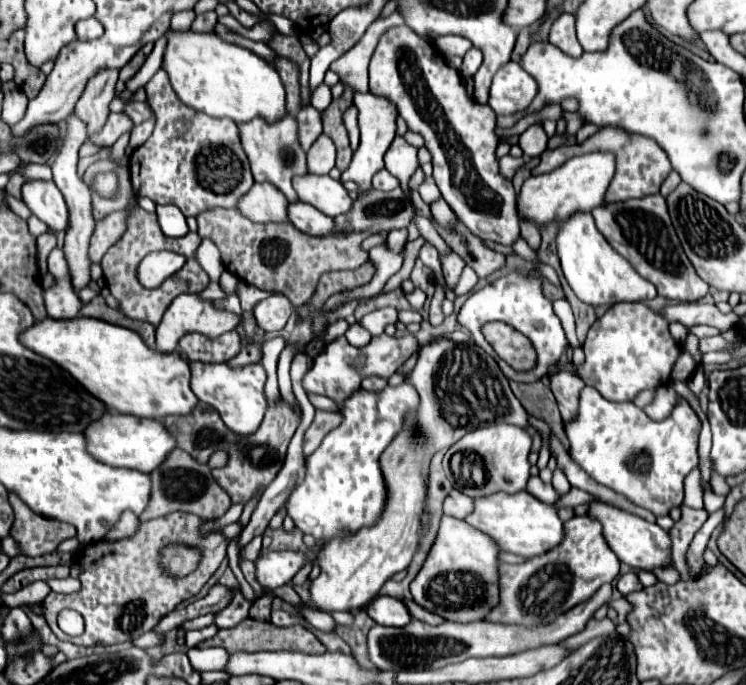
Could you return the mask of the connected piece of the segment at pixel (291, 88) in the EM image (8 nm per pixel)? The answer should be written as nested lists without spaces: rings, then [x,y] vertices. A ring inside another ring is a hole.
[[[279,57],[273,67],[279,71],[279,75],[283,79],[283,85],[287,89],[287,105],[291,109],[291,115],[299,113],[301,103],[299,103],[299,77],[297,77],[297,67],[291,61],[283,59],[283,57]]]

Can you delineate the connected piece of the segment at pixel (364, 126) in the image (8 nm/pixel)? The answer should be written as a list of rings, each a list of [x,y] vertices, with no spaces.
[[[353,91],[353,99],[355,99],[355,107],[359,109],[359,129],[361,129],[361,141],[357,151],[353,153],[351,165],[347,167],[347,171],[343,171],[341,177],[345,177],[343,181],[351,179],[353,183],[357,183],[357,191],[359,193],[367,193],[373,189],[373,175],[379,173],[383,169],[383,157],[391,145],[391,141],[395,139],[395,107],[391,107],[389,101],[383,101],[381,97],[375,97],[373,93],[359,93]]]

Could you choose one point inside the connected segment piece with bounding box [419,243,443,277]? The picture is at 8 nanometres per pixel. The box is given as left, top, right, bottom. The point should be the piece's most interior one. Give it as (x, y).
(428, 254)

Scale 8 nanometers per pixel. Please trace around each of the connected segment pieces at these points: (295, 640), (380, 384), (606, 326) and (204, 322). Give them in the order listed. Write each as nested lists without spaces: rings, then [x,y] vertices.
[[[243,619],[239,625],[231,627],[231,629],[219,629],[217,635],[213,639],[201,641],[197,647],[225,647],[229,651],[279,651],[279,649],[299,649],[299,651],[307,651],[307,653],[325,653],[325,645],[305,627],[301,625],[293,625],[293,627],[277,627],[269,621],[255,621],[255,619]]]
[[[371,375],[371,377],[365,377],[365,379],[363,379],[361,387],[367,389],[367,391],[381,391],[383,387],[387,387],[387,379],[377,377],[377,375]]]
[[[615,303],[599,317],[583,343],[585,363],[579,369],[579,377],[585,385],[591,385],[611,401],[633,401],[637,393],[667,385],[671,365],[679,355],[679,345],[673,341],[663,317],[655,317],[655,311],[643,303]]]
[[[183,293],[183,295],[179,295],[171,301],[171,305],[167,307],[161,323],[157,325],[157,349],[165,351],[165,353],[169,353],[171,349],[177,349],[179,337],[183,337],[185,333],[191,333],[191,331],[203,333],[207,337],[219,337],[221,333],[235,329],[239,325],[239,321],[241,321],[239,315],[229,313],[225,309],[217,309],[213,305],[213,301],[201,299],[195,293]]]

